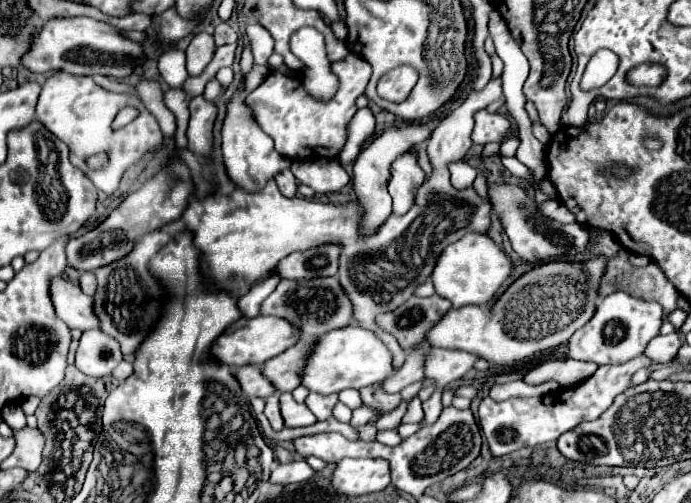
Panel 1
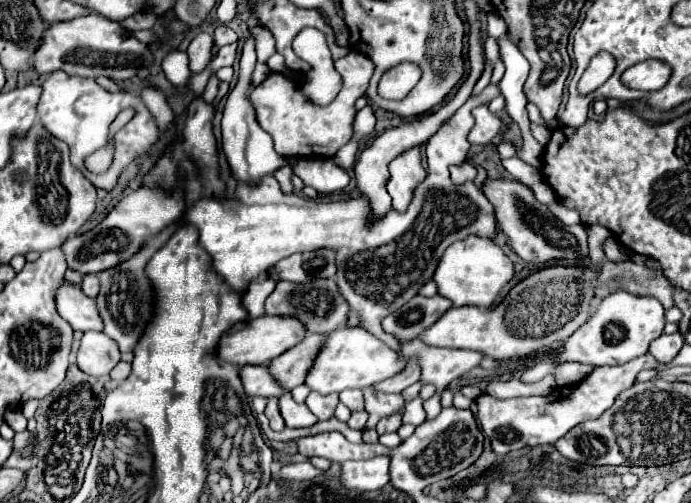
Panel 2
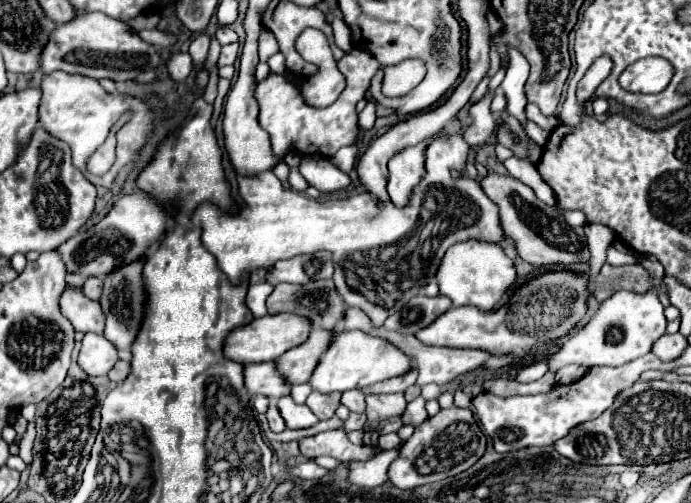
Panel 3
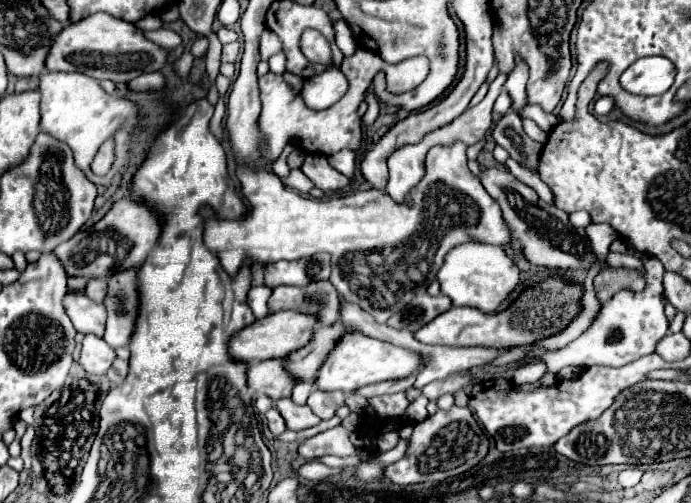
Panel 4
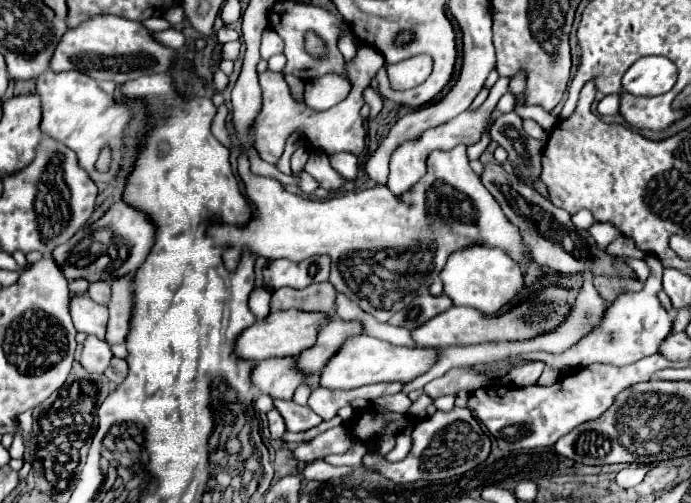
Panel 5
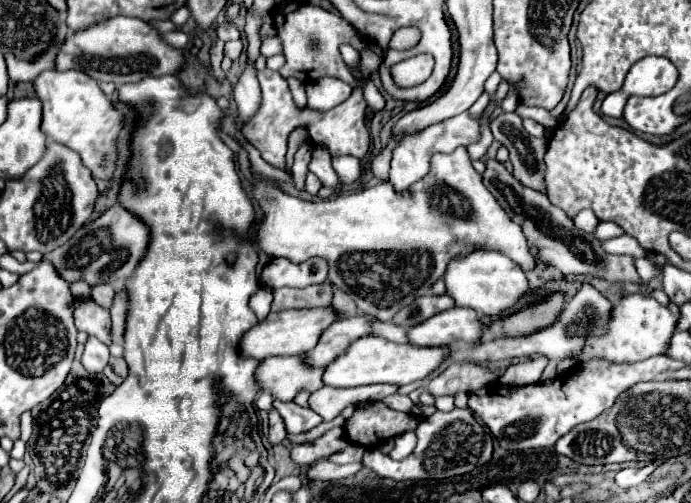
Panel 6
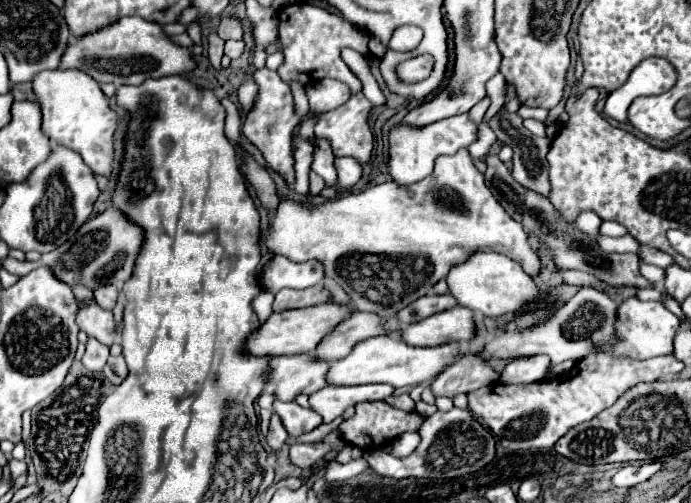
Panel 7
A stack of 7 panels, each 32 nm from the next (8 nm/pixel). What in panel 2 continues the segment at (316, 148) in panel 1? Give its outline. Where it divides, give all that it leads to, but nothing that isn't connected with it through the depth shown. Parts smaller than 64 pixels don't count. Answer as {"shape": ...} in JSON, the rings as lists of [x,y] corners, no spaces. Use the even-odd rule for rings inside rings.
{"shape":[[[350,52],[348,56],[336,60],[336,72],[342,76],[342,90],[338,92],[336,100],[328,106],[318,106],[312,104],[302,88],[288,76],[280,72],[270,72],[268,78],[256,86],[250,92],[252,106],[256,108],[256,118],[258,124],[272,136],[274,148],[280,156],[284,158],[332,158],[338,148],[342,148],[350,136],[352,136],[352,120],[356,114],[354,102],[364,96],[370,76],[372,76],[372,62],[360,54],[360,52]],[[314,148],[324,148],[324,150],[314,150]]]}

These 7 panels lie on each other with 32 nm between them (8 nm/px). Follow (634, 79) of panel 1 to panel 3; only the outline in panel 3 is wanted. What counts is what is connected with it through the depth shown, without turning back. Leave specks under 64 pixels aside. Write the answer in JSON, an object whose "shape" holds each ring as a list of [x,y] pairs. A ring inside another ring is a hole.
{"shape":[[[644,58],[628,66],[622,76],[620,84],[630,92],[644,92],[656,94],[662,92],[672,80],[672,66],[664,58]]]}

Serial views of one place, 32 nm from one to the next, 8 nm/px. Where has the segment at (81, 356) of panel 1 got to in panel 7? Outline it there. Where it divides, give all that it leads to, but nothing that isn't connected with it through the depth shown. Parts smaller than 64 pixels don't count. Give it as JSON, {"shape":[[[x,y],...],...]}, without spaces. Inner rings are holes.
{"shape":[[[88,338],[86,352],[82,356],[84,368],[88,368],[90,372],[102,372],[106,360],[108,360],[108,346],[100,344],[96,338]]]}

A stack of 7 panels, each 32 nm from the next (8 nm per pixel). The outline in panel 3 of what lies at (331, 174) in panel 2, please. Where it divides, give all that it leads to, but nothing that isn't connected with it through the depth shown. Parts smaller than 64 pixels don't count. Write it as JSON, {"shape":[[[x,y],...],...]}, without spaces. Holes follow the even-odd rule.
{"shape":[[[304,156],[298,170],[310,186],[318,188],[324,194],[344,190],[350,184],[350,176],[344,174],[342,170],[338,170],[324,156]]]}

